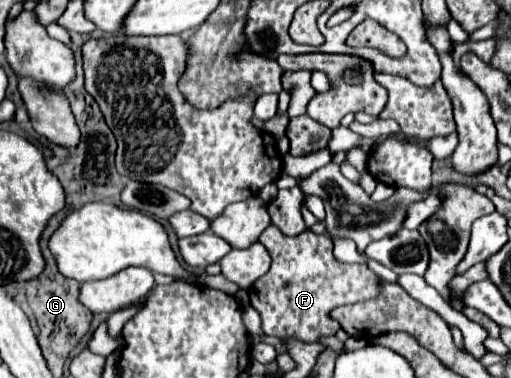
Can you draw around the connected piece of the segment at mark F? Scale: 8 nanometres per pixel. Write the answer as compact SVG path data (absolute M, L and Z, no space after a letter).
M270 224L270 228L260 234L258 242L270 252L272 266L252 284L250 302L262 316L262 330L268 336L316 342L320 336L336 334L340 324L330 318L330 312L338 306L370 300L378 296L382 288L380 276L366 264L338 262L332 256L332 240L328 236L318 236L304 230L302 236L290 238Z

